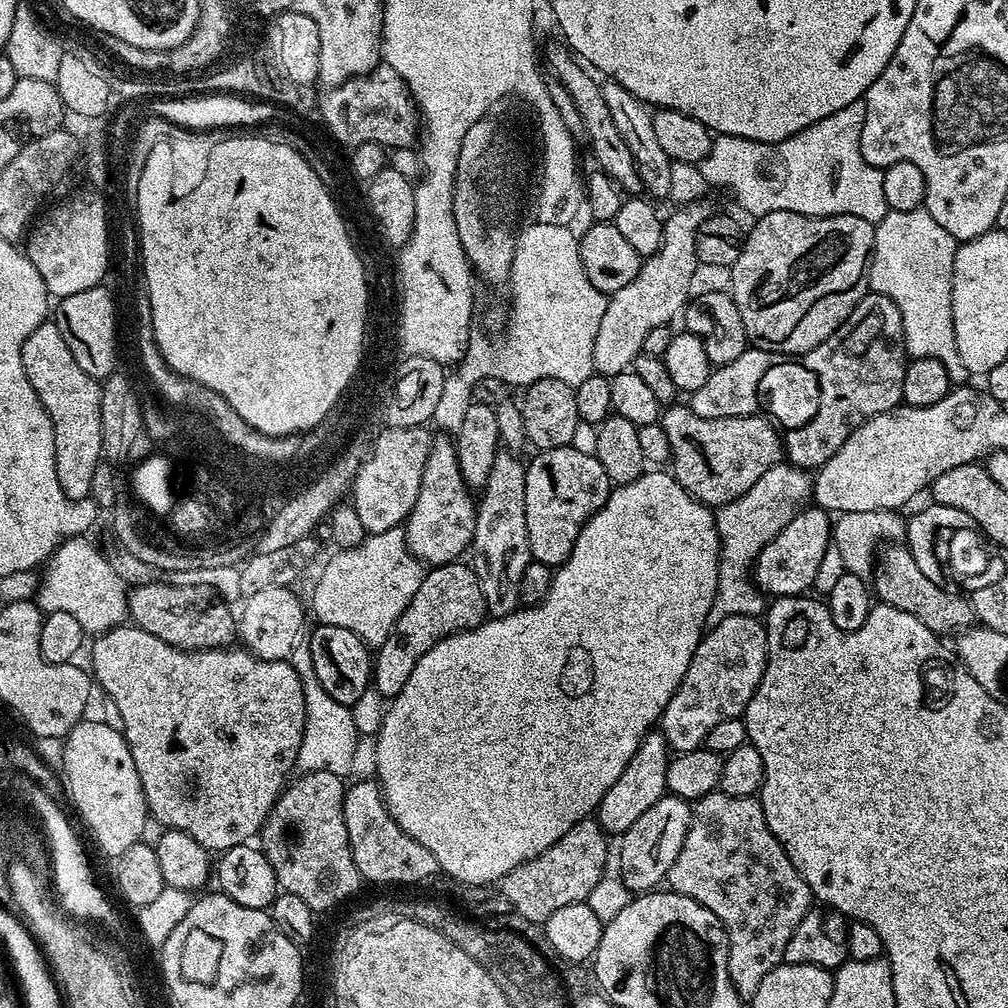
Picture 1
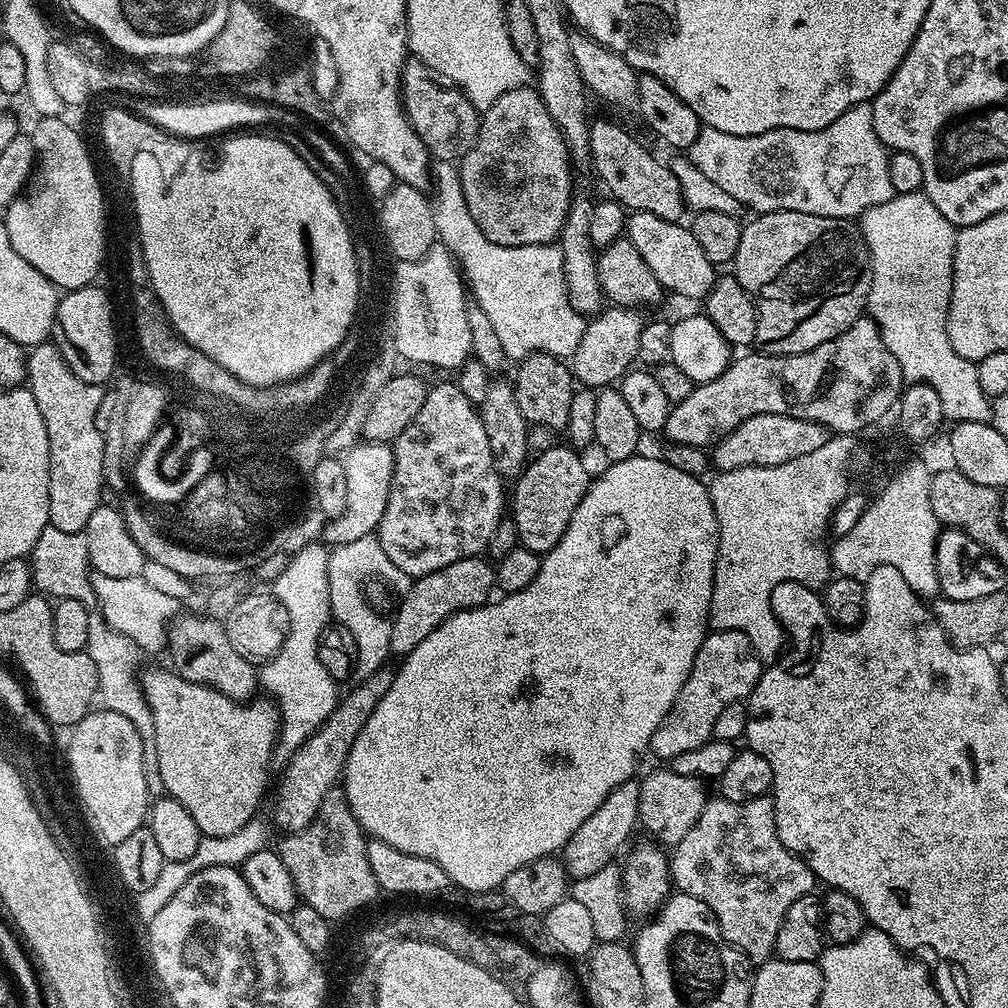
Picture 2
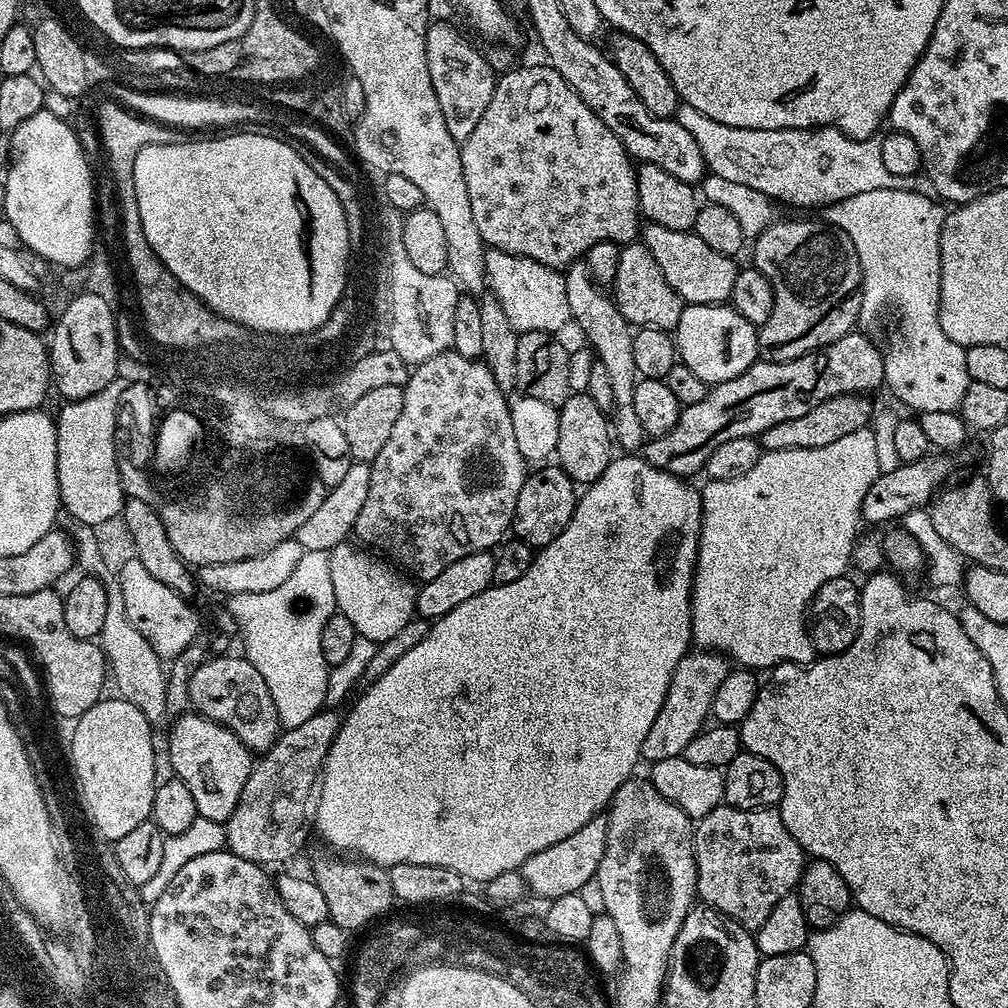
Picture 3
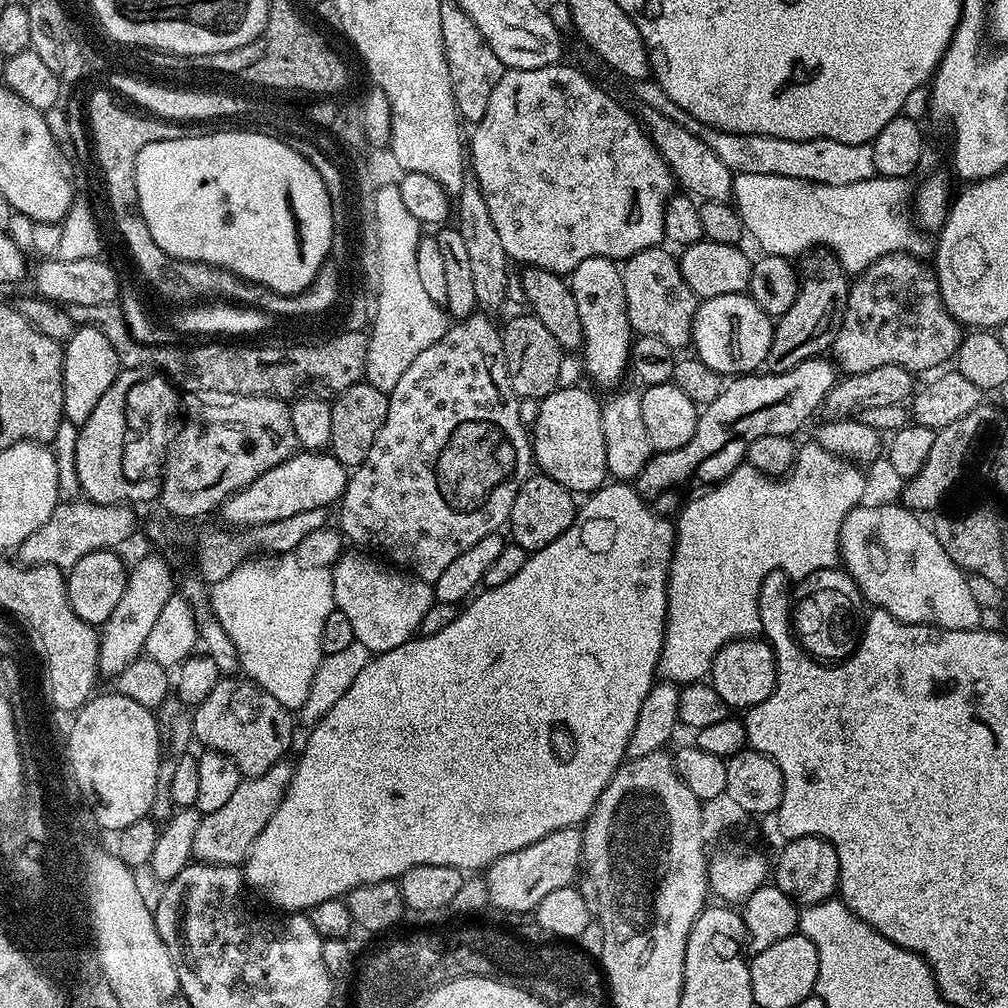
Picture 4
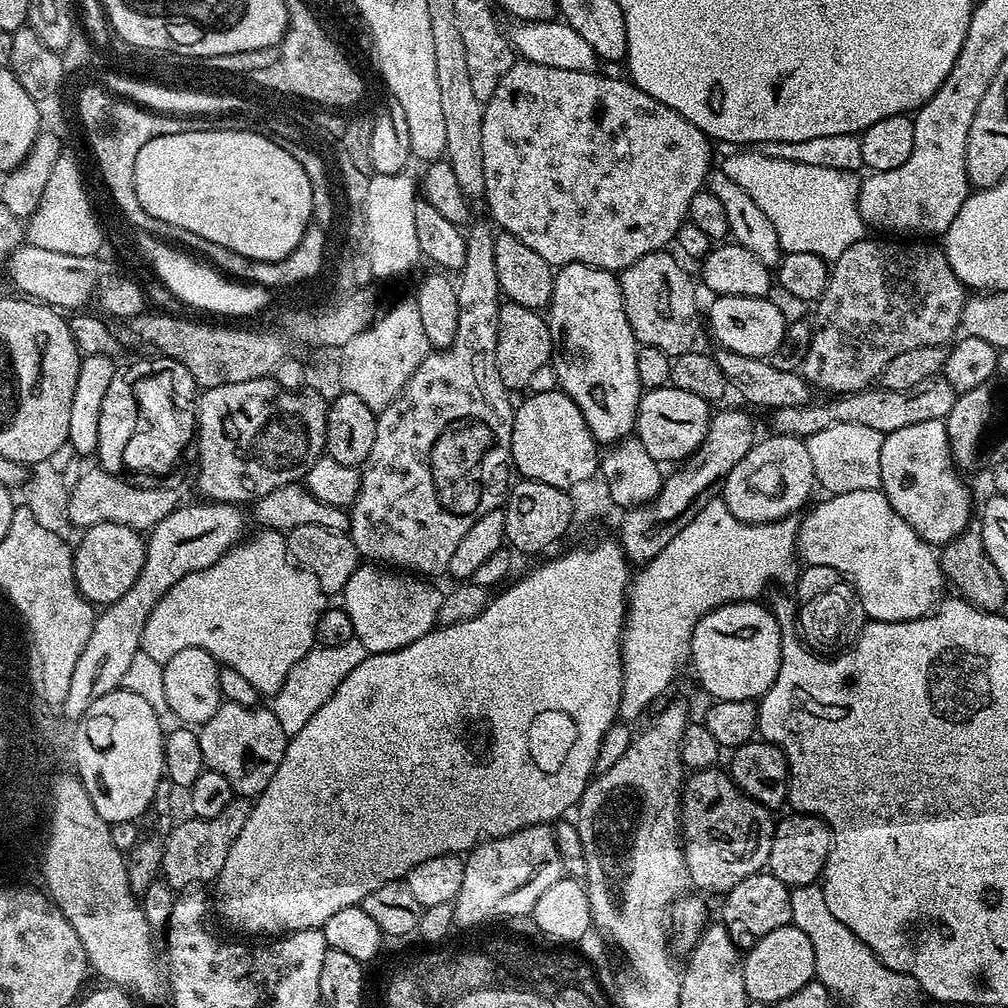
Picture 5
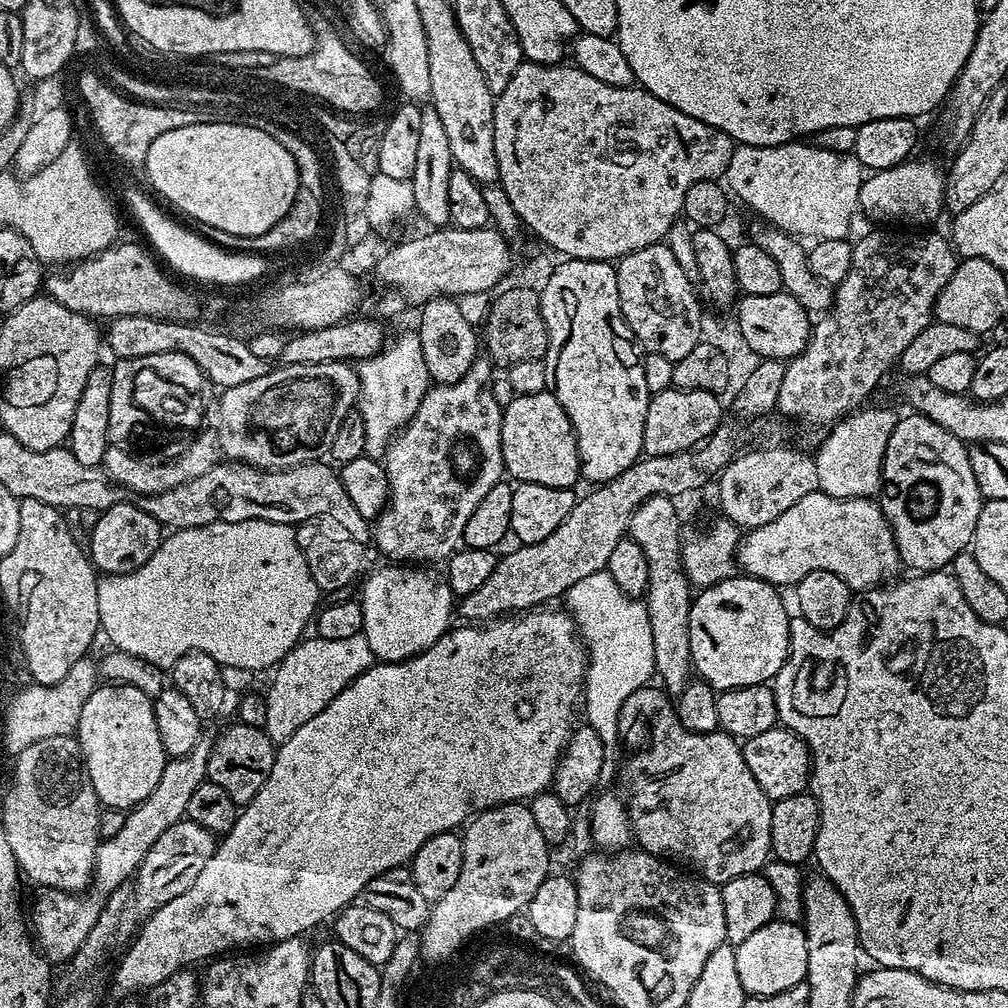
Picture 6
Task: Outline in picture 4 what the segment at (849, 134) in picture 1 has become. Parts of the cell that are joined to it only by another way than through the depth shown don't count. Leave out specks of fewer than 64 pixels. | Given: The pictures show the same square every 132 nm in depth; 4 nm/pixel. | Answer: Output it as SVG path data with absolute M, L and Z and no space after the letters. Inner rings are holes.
M651 78L633 80L630 88L641 100L644 108L658 110L666 118L670 118L670 122L678 122L686 130L690 130L690 134L702 138L702 142L706 142L706 146L710 146L710 150L714 150L714 154L718 154L718 158L722 158L722 162L726 162L726 166L731 168L733 173L782 174L786 178L798 178L830 186L846 186L850 182L862 182L877 175L871 144L847 144L833 140L787 140L773 136L723 132L706 126L706 122L698 122L698 118L694 118L694 114L686 114L682 106L674 106L666 90L662 90Z

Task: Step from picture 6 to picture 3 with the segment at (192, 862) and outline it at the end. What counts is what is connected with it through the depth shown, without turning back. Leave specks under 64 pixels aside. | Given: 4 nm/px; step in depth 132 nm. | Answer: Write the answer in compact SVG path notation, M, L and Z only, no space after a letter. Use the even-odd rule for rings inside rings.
M324 708L310 718L309 721L302 722L301 725L292 727L290 729L281 731L280 737L274 742L274 746L270 746L270 750L263 753L253 763L252 773L250 778L246 778L246 786L242 790L242 798L238 798L238 806L234 806L234 814L230 814L230 818L223 825L222 836L228 839L228 844L226 844L227 851L238 854L238 858L246 858L246 862L254 862L261 866L273 866L272 864L284 864L287 860L292 860L295 858L296 854L299 852L300 848L303 846L306 840L306 832L304 830L304 824L306 822L306 816L310 814L310 805L319 781L319 775L323 771L323 765L326 754L329 752L330 746L333 744L334 738L337 736L337 732L340 729L341 715L336 714L335 709Z

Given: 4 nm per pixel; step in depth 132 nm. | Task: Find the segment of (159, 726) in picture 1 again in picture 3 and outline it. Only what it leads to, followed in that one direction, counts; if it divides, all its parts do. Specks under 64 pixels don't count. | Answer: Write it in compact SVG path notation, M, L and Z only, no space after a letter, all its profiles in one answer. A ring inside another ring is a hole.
M183 714L171 721L166 751L175 779L186 782L194 797L197 816L210 818L210 822L223 825L234 814L238 798L250 778L254 754L226 726L199 714Z

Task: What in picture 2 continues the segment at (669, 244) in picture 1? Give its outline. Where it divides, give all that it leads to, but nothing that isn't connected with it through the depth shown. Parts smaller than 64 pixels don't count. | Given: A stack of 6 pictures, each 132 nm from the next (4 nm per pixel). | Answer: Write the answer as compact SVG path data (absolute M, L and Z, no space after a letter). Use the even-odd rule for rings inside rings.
M608 306L585 323L582 342L570 357L570 367L577 385L599 390L619 381L633 367L638 350L638 334L642 334L646 320L634 308Z

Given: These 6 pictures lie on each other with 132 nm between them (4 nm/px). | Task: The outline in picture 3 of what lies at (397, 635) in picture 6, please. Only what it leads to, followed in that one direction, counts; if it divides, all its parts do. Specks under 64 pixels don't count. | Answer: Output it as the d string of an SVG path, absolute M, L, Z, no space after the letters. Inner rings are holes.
M352 542L334 546L327 554L337 609L354 622L357 636L381 644L386 638L394 638L394 634L416 616L417 585L387 559L377 558L371 551Z

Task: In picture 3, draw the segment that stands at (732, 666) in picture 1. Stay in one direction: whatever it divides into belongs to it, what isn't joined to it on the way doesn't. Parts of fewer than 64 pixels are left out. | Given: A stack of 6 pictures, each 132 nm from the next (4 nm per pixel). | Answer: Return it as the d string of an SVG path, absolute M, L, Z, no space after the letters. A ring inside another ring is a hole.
M692 650L678 662L670 678L670 690L666 690L666 702L662 702L662 710L658 710L658 718L654 718L654 726L650 726L646 742L642 742L640 754L645 761L684 754L690 741L709 723L714 694L718 694L718 686L726 682L729 671L729 661L719 652Z

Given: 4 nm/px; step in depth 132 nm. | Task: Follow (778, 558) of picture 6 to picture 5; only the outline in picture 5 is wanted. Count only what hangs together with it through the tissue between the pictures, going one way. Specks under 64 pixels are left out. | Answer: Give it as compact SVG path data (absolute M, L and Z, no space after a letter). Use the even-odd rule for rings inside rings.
M880 488L850 490L850 494L829 495L824 499L828 500L814 505L805 514L804 521L799 521L796 529L799 559L808 566L830 566L830 570L838 570L838 574L852 585L869 621L902 622L929 615L939 605L946 589L937 549L920 539L915 530L896 513L894 506L890 506Z

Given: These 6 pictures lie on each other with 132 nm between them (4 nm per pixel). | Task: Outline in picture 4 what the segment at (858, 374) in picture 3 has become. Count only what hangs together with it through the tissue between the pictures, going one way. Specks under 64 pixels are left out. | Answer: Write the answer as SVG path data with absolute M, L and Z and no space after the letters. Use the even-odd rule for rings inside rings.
M828 358L803 360L785 372L768 372L764 376L741 374L729 379L722 394L718 394L714 402L703 405L694 438L690 438L686 446L650 457L634 481L636 491L657 509L675 509L680 488L686 487L691 480L696 490L725 480L739 464L745 463L748 447L756 439L766 435L791 437L818 412L826 394L836 384L837 365L831 359L824 359Z

